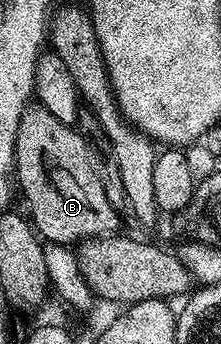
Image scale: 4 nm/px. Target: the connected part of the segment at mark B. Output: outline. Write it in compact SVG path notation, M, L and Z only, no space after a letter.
M37 103L26 108L16 131L16 185L26 196L28 216L43 242L74 247L90 238L117 234L120 229L118 213L94 166L90 145L78 131L75 126L60 123L52 111Z

